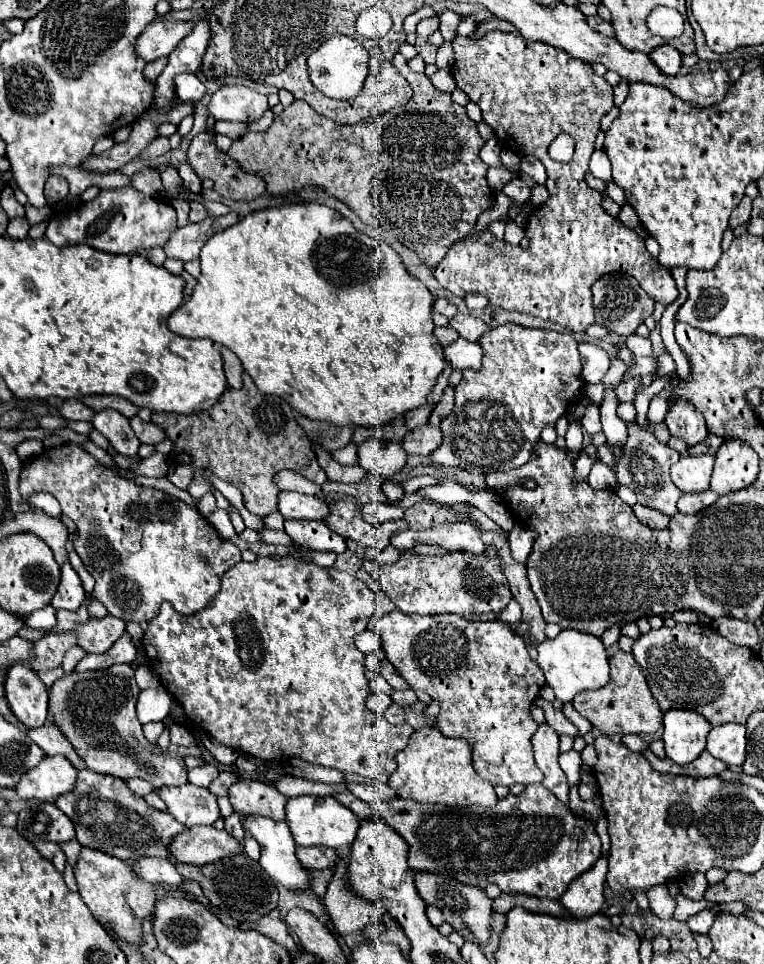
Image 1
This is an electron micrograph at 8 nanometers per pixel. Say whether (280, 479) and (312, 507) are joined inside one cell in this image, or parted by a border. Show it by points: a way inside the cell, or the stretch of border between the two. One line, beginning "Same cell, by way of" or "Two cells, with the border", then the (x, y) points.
Two cells, with the border (280, 491), (289, 490), (304, 493), (305, 495), (317, 496)

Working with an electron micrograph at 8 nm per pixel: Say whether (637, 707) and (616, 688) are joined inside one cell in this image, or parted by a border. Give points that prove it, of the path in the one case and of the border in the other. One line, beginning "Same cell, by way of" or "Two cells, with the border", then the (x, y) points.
Same cell, by way of (627, 695)

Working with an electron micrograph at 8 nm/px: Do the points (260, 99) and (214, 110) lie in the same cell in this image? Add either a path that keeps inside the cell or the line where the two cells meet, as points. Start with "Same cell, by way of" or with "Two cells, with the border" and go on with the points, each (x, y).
Same cell, by way of (249, 98)

